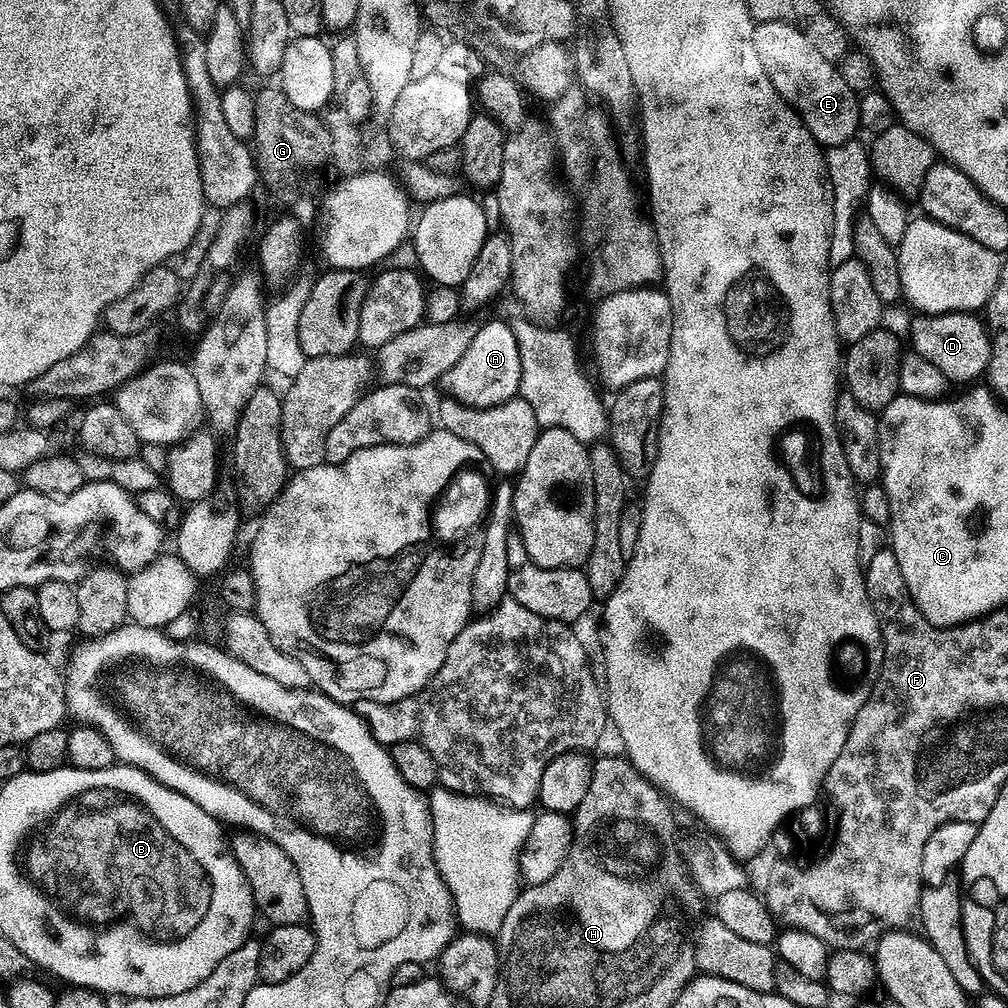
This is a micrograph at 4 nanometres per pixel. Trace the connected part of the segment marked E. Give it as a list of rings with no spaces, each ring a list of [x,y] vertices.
[[[766,20],[753,27],[752,41],[766,78],[770,78],[774,90],[800,115],[806,130],[820,145],[830,149],[857,135],[856,130],[861,127],[858,94],[846,86],[843,71],[818,54],[804,31],[781,20]]]

